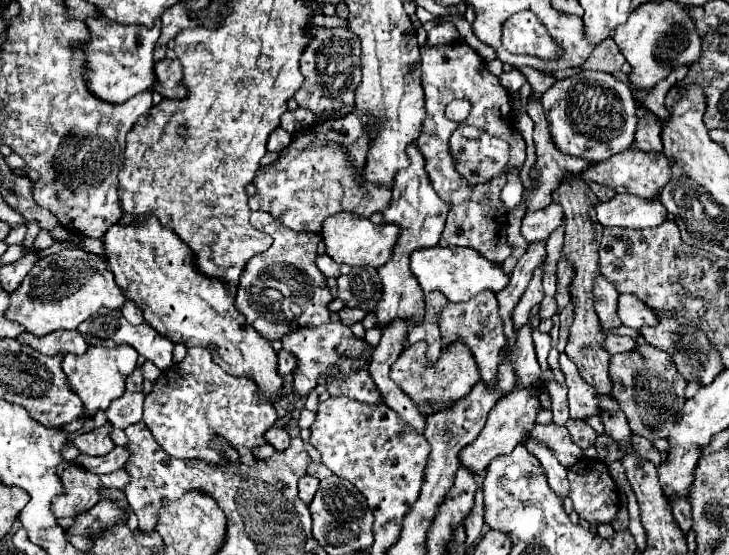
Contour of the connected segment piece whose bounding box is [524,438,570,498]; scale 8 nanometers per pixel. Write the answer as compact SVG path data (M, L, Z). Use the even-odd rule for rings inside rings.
M530 438L524 440L524 446L540 460L540 464L544 466L546 470L546 476L548 476L548 484L550 488L560 496L560 498L566 498L568 496L568 480L566 480L566 468L556 460L554 454L550 454L550 450L544 446L544 444L536 444L532 442Z

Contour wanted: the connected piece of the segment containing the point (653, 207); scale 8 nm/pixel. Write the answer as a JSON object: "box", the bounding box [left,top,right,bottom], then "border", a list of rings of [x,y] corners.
{"box":[596,194,666,228],"border":[[[616,194],[610,202],[596,206],[598,222],[602,226],[622,228],[656,228],[666,220],[666,208],[660,200],[646,200],[632,194]]]}

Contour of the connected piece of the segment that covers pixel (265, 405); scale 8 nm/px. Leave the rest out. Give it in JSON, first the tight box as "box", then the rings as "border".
{"box":[144,348,278,464],"border":[[[188,348],[188,356],[180,362],[170,366],[168,372],[162,372],[160,378],[154,382],[152,392],[144,400],[144,422],[150,428],[156,442],[174,458],[198,458],[206,462],[220,462],[224,464],[224,454],[210,448],[214,438],[224,438],[232,448],[260,448],[266,444],[264,432],[278,420],[276,408],[270,400],[262,398],[258,386],[250,378],[236,378],[226,374],[214,360],[210,350],[206,348]]]}

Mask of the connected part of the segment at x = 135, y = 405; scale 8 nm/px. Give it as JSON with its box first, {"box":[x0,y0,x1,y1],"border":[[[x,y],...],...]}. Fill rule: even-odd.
{"box":[106,390,144,428],"border":[[[126,390],[124,396],[116,398],[108,410],[106,410],[106,416],[108,420],[116,426],[116,428],[126,428],[138,420],[142,420],[142,398],[144,398],[144,392],[130,392]]]}

